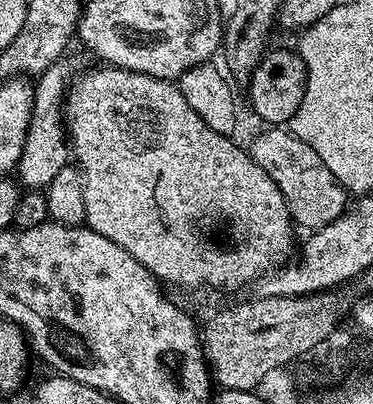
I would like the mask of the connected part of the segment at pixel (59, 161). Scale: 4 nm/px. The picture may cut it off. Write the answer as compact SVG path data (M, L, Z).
M60 59L46 71L38 74L34 82L35 98L33 115L29 119L29 131L25 135L25 147L21 151L17 181L20 186L31 191L43 191L69 163L69 138L65 132L65 98L72 80L71 69L66 60Z

